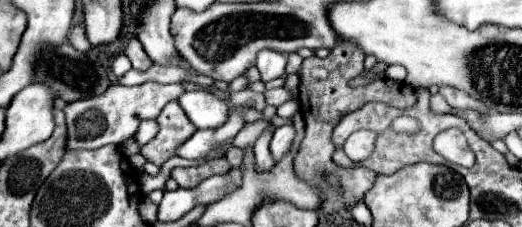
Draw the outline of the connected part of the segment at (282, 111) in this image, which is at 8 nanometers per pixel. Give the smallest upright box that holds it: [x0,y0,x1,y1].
[277,100,300,118]

